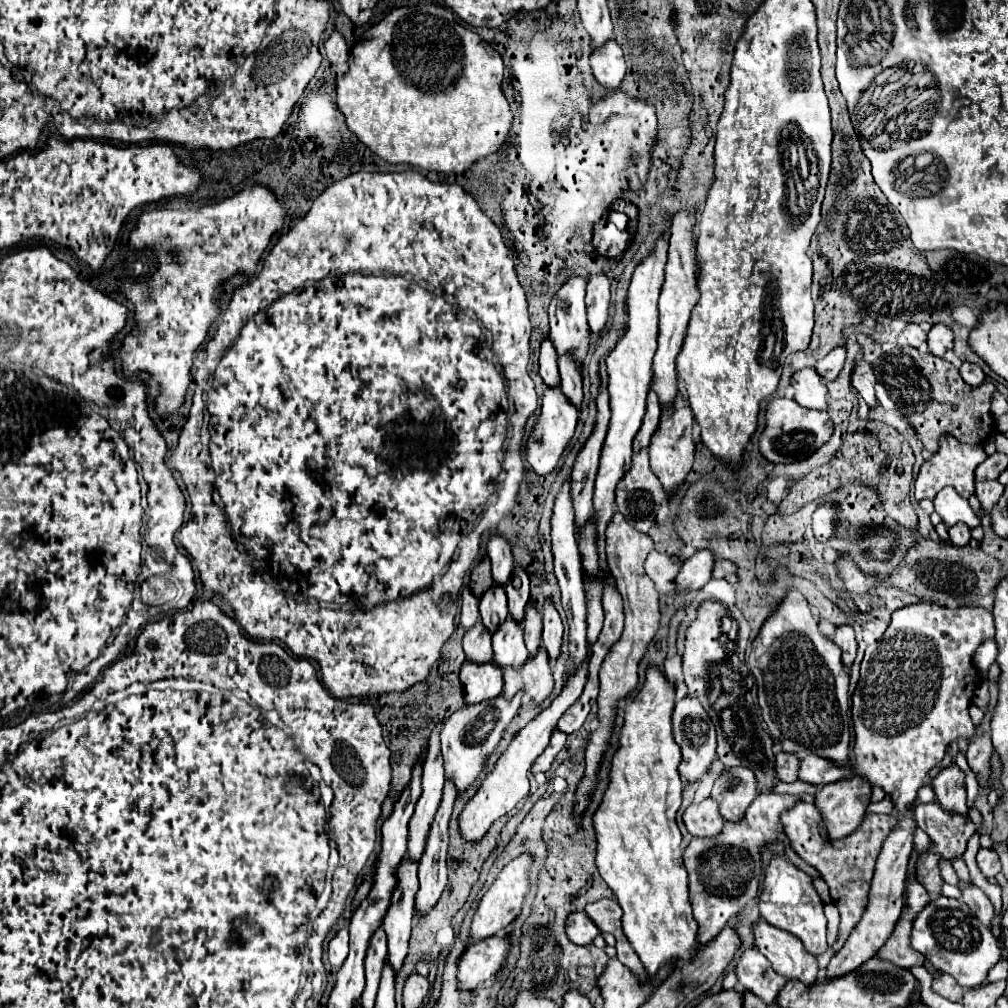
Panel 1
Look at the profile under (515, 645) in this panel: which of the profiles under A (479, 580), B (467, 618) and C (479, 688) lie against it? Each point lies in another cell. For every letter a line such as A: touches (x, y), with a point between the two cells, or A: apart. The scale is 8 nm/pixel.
A: apart
B: apart
C: touches (496, 664)

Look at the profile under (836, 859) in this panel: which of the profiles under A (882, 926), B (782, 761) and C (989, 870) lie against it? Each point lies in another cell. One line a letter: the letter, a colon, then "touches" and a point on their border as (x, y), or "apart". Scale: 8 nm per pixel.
A: touches (871, 882)
B: apart
C: apart

